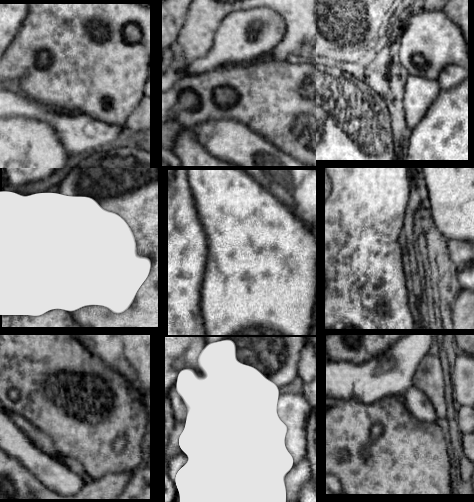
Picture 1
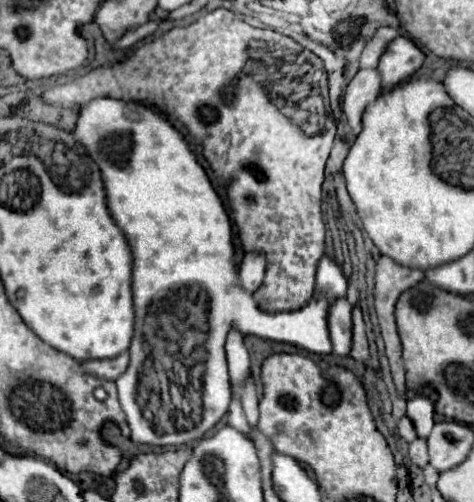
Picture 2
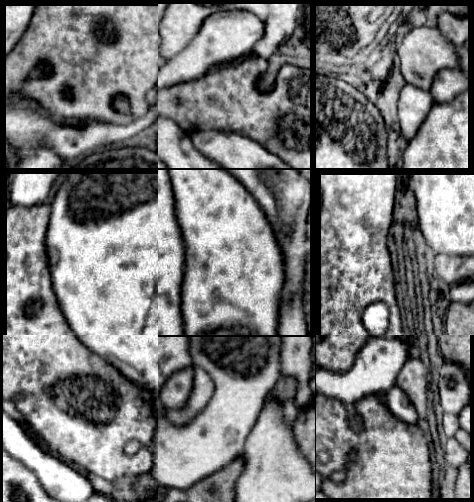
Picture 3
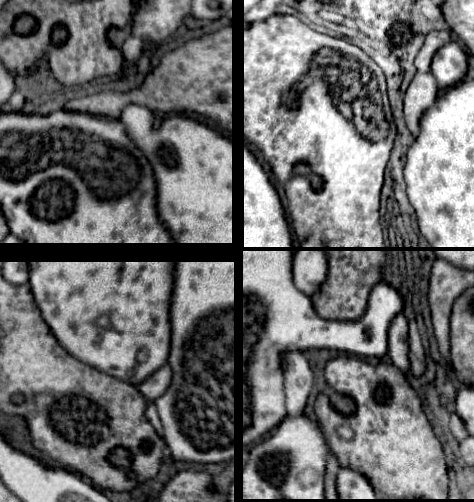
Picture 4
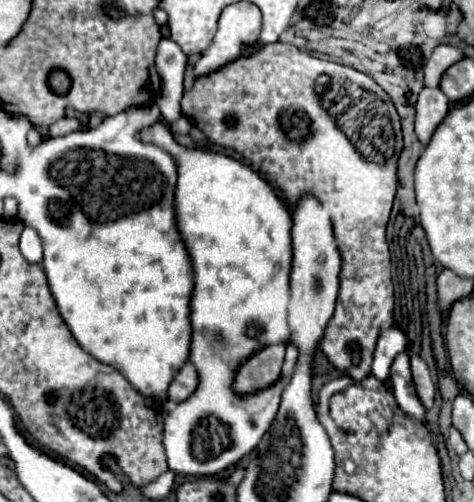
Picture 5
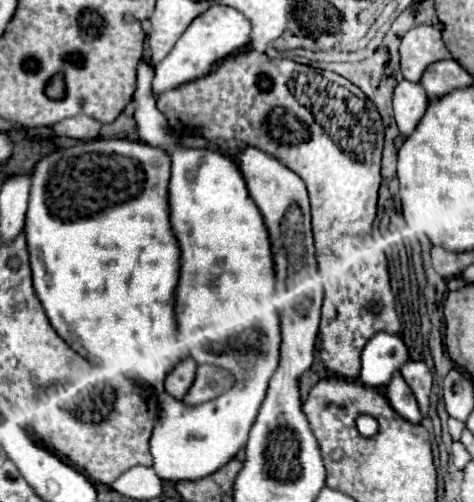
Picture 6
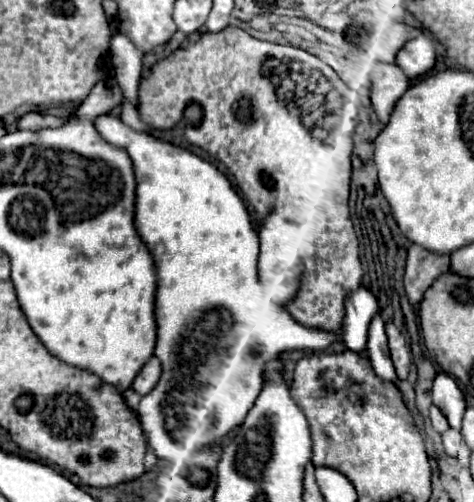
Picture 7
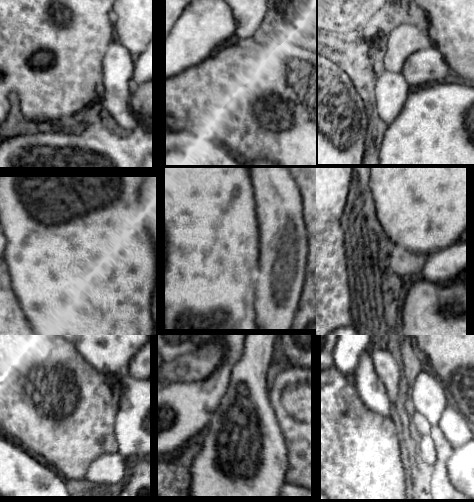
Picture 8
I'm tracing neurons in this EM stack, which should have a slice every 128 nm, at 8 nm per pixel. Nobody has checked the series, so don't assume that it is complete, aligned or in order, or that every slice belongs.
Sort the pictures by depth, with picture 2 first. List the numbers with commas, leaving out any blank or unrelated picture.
2, 4, 7, 5, 8, 6, 3, 1

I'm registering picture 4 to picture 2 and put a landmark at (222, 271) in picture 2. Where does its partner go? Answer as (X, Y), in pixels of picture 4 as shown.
(272, 273)

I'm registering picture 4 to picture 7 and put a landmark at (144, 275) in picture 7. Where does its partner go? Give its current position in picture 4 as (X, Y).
(167, 278)

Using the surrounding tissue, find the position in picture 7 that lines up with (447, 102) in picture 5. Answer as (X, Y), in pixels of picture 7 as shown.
(413, 79)

